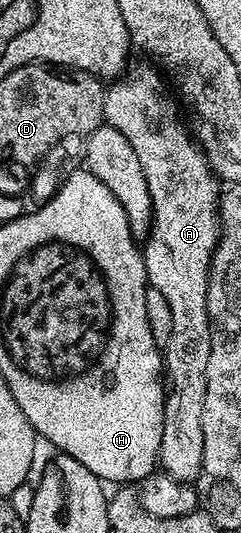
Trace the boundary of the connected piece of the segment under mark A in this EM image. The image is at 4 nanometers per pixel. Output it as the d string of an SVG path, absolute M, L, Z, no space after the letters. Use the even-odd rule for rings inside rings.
M127 67L124 75L105 89L102 119L128 138L140 158L153 212L153 224L144 240L146 279L149 287L168 298L172 309L172 338L164 346L168 391L158 451L160 468L172 478L194 482L203 475L204 394L208 386L208 354L212 350L208 282L220 231L220 181L194 139L163 73L157 67L149 67Z

